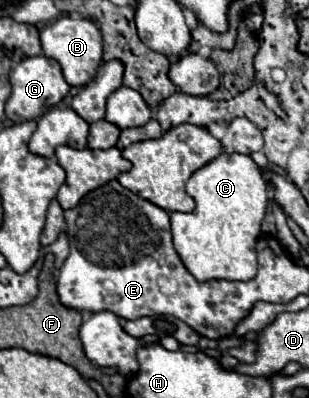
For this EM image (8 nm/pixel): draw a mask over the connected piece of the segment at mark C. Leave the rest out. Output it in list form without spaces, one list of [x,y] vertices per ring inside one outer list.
[[[219,154],[211,162],[207,162],[203,168],[199,168],[189,180],[187,180],[187,194],[195,200],[193,212],[173,212],[171,214],[171,234],[177,254],[181,256],[185,268],[199,280],[251,280],[257,274],[257,254],[255,244],[261,234],[261,222],[267,212],[267,184],[263,180],[261,168],[253,162],[251,156],[245,154]]]

